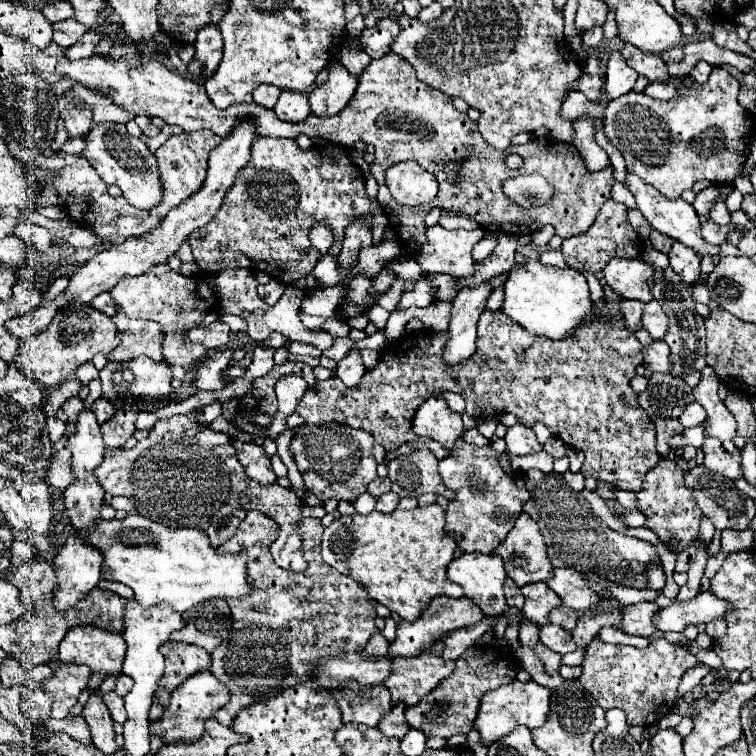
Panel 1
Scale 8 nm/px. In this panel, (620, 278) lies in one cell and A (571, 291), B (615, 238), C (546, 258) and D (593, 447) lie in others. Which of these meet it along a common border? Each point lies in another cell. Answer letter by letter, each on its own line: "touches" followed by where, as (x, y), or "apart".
A: apart
B: touches (619, 257)
C: apart
D: touches (614, 290)

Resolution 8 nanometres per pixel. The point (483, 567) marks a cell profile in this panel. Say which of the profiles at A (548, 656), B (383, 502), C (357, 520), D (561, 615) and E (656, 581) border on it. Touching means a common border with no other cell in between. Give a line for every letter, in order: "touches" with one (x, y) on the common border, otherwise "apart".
A: apart
B: apart
C: touches (450, 579)
D: apart
E: apart

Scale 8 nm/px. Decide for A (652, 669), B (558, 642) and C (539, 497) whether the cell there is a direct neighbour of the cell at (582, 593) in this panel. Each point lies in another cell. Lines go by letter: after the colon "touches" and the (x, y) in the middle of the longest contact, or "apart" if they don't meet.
A: apart
B: apart
C: touches (569, 569)

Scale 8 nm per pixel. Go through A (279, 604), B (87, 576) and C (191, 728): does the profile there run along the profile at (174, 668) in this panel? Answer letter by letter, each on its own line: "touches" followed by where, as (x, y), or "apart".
A: touches (210, 661)
B: apart
C: touches (183, 682)

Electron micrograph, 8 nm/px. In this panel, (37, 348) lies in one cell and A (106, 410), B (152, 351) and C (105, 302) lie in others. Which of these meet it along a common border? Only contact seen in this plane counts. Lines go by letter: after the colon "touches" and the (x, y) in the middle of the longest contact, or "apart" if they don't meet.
A: apart
B: touches (118, 336)
C: touches (100, 310)

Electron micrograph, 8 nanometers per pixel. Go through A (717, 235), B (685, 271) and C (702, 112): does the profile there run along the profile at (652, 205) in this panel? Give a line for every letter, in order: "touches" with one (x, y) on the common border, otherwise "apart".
A: touches (706, 240)
B: touches (688, 246)
C: touches (653, 187)

